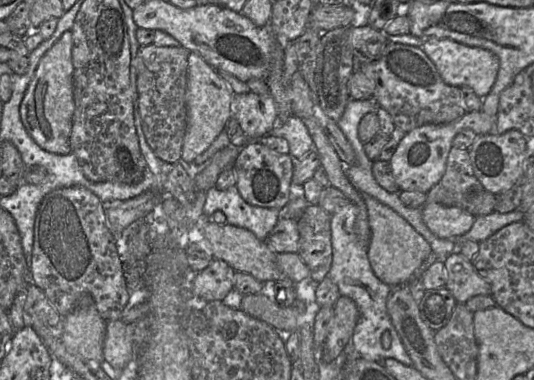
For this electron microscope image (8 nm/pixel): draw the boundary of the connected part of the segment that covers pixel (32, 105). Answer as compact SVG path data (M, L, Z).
M66 31L42 56L20 104L20 117L28 134L44 150L68 155L75 111L73 93L73 35Z

